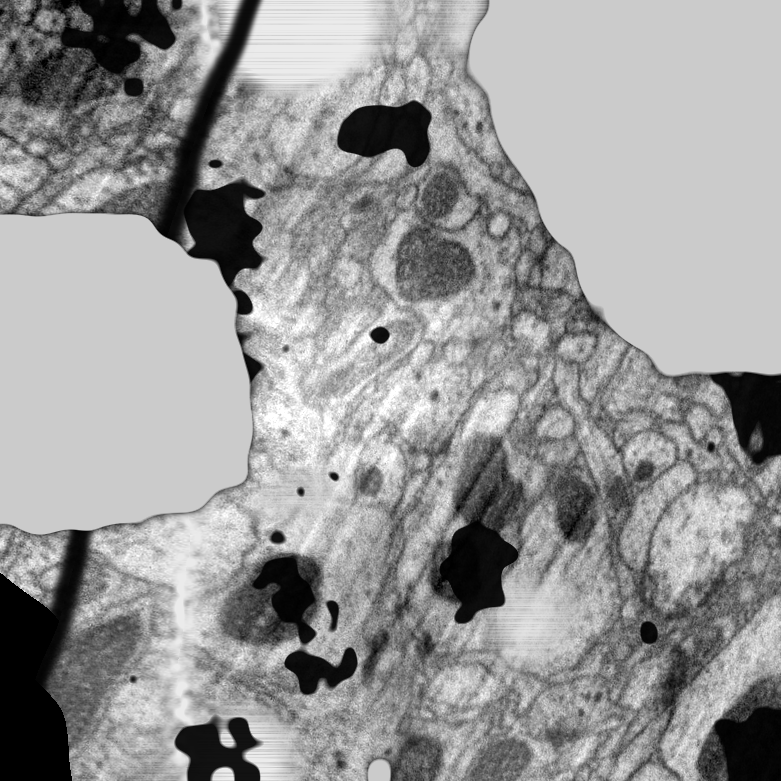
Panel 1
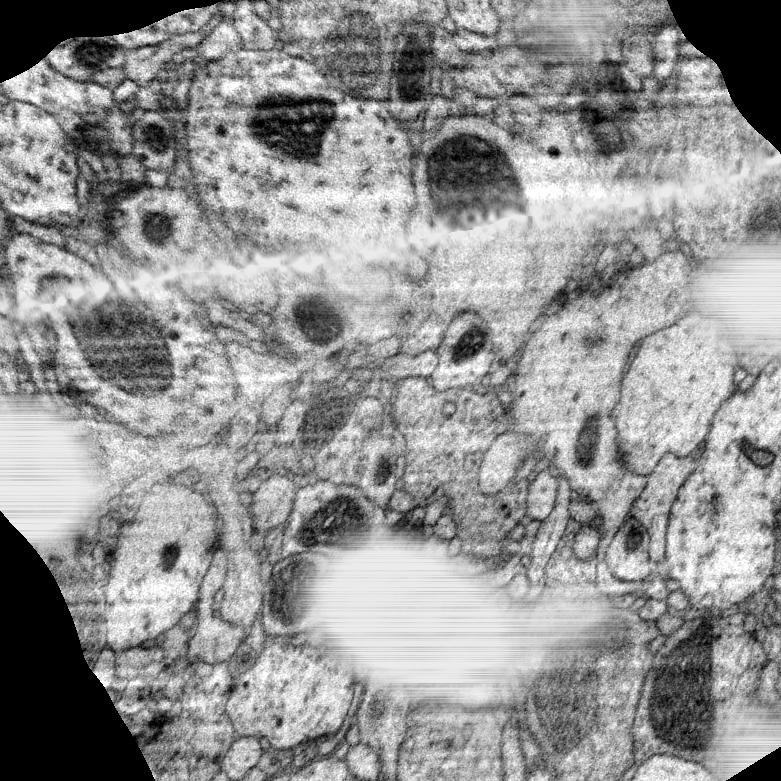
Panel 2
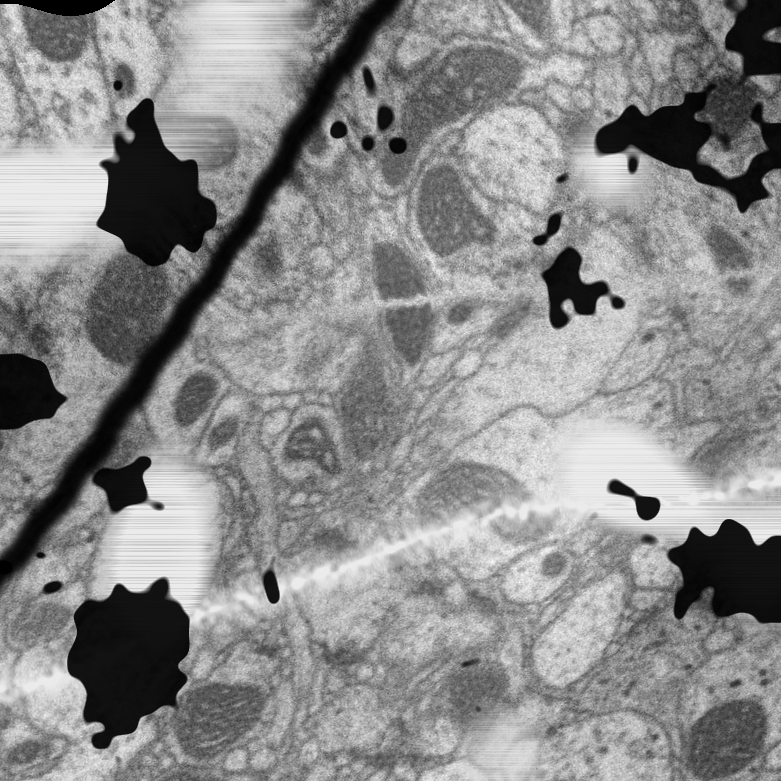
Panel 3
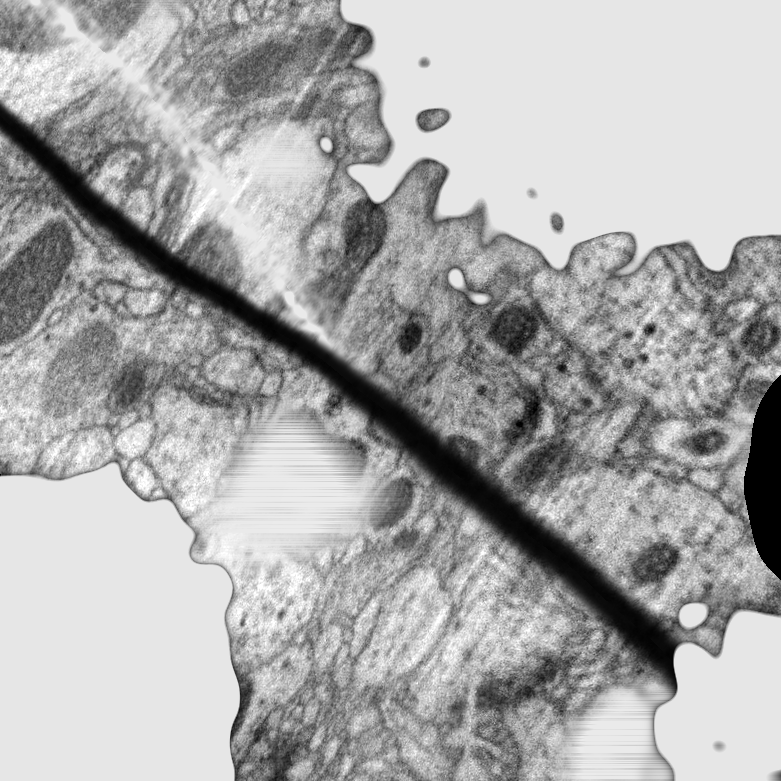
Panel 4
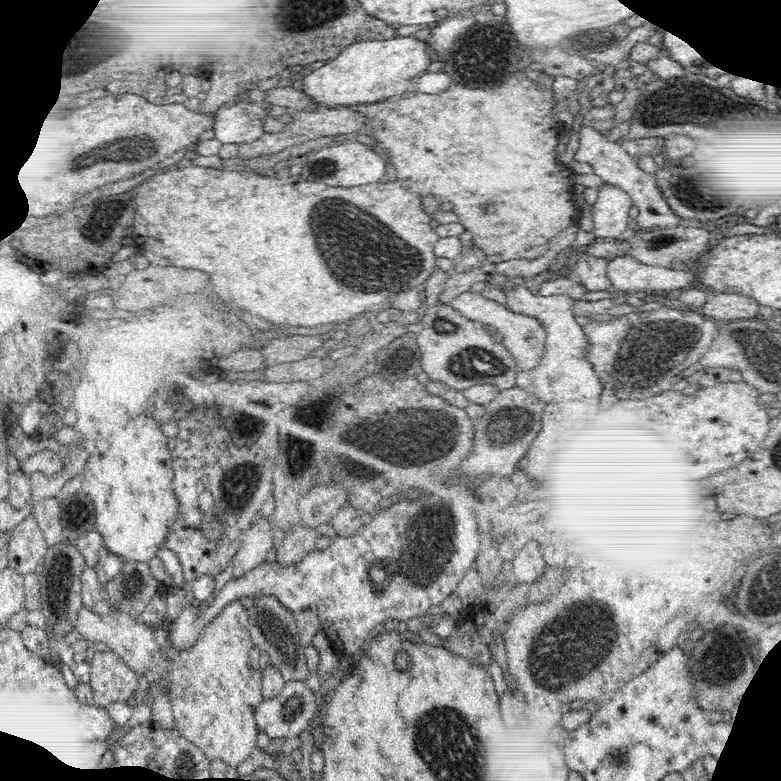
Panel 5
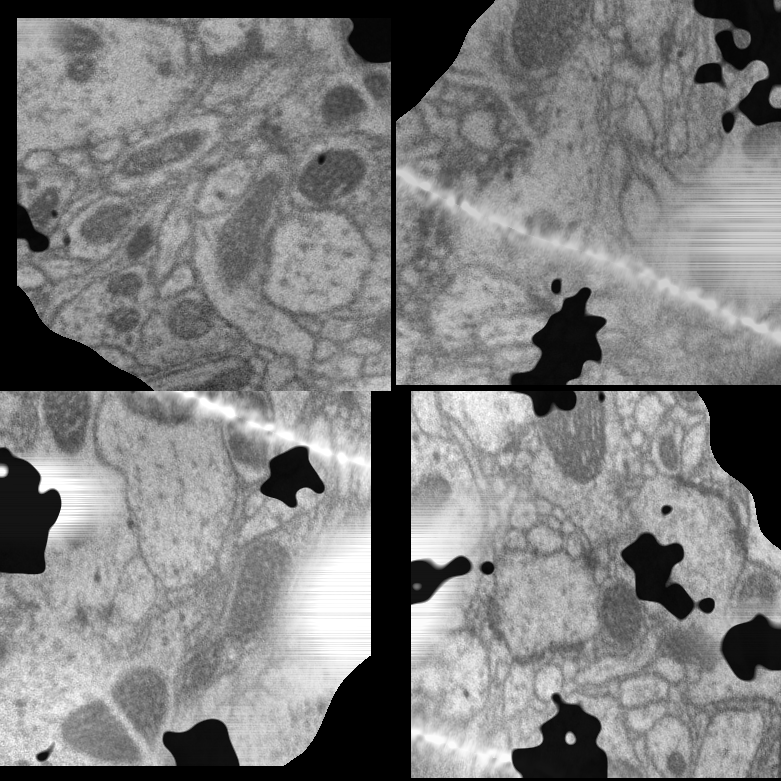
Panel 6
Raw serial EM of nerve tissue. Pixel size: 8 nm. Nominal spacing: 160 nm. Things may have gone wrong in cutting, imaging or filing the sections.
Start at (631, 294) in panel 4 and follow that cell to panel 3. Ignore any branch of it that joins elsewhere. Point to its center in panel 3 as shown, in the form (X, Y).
(514, 154)

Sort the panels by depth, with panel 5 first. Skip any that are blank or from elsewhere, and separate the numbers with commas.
5, 3, 6, 4, 1, 2

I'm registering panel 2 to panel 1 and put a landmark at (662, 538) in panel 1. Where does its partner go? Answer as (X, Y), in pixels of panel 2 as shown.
(692, 496)

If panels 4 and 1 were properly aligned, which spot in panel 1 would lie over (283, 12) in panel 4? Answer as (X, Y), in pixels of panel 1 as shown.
(565, 770)

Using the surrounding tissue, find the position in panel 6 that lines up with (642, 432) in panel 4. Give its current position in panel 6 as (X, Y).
(177, 155)

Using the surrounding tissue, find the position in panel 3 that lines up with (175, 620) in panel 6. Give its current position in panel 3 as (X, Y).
(698, 378)

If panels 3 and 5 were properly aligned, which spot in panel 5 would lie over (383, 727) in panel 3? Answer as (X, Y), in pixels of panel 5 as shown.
(570, 93)

